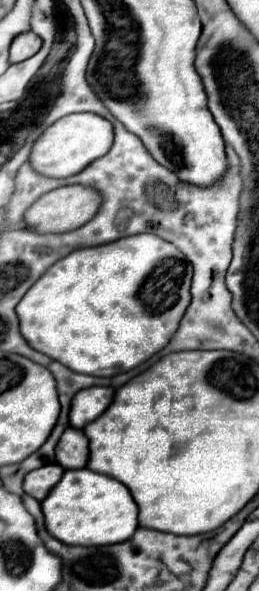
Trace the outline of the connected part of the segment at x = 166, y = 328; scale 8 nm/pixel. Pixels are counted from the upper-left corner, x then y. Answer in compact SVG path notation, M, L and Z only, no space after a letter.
M152 233L122 237L100 247L84 247L56 261L24 295L16 307L20 313L20 331L36 351L46 353L76 373L114 377L138 367L168 345L190 305L192 275L192 263L186 255Z

